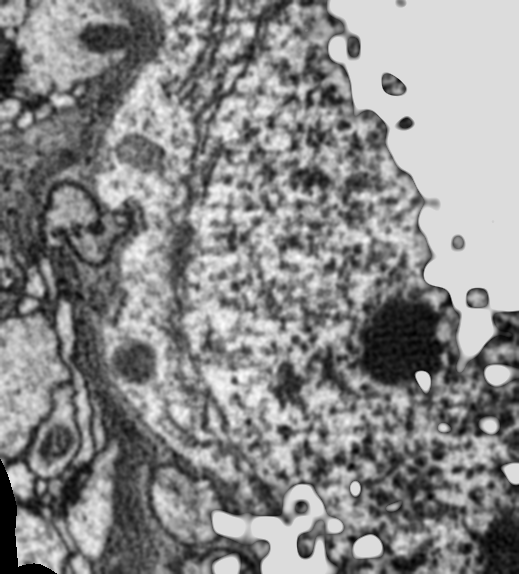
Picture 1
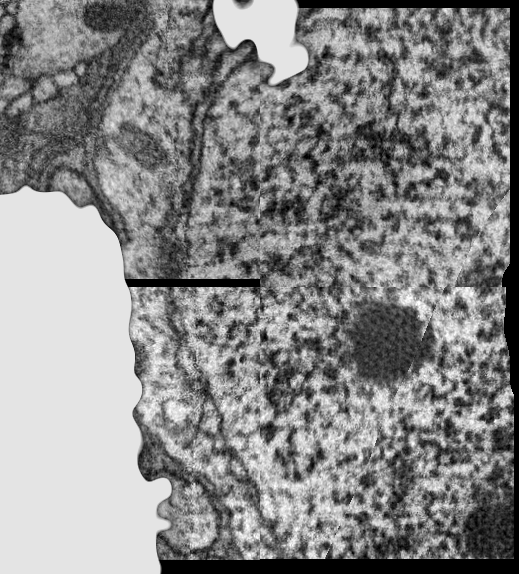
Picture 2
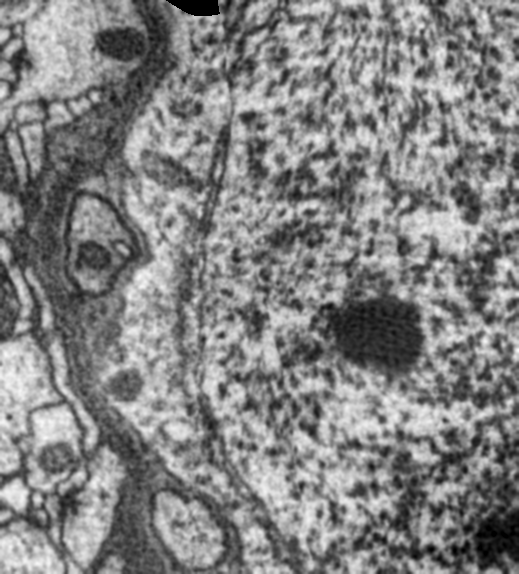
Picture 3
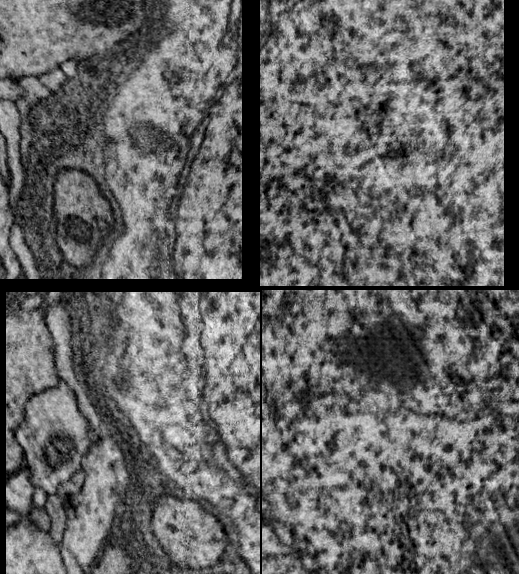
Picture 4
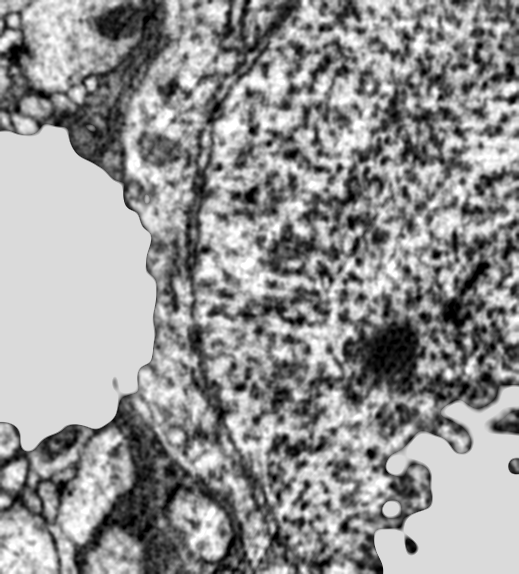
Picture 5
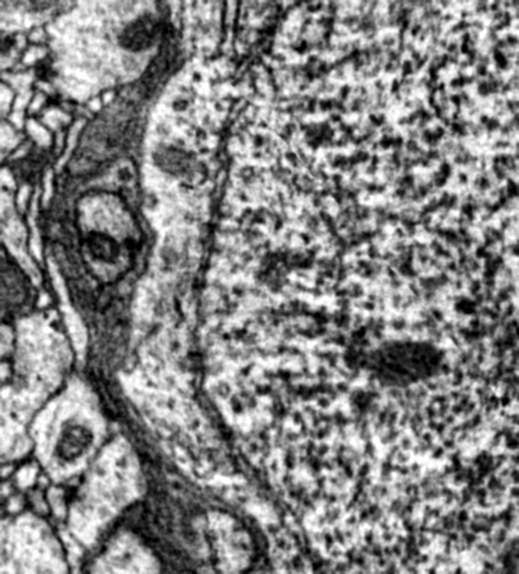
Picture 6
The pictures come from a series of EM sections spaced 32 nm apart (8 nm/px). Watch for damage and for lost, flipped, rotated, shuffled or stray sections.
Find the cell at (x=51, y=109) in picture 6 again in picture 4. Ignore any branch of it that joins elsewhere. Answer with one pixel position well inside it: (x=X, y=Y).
(x=9, y=89)

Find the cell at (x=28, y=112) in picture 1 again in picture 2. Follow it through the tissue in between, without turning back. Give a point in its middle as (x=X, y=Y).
(x=20, y=105)

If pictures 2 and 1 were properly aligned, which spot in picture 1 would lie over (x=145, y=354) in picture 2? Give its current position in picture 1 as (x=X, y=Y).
(x=149, y=356)

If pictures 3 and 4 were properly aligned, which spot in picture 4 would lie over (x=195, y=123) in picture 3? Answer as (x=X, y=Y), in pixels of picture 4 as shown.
(x=186, y=89)

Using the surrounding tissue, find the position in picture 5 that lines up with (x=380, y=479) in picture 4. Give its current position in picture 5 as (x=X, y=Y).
(x=370, y=479)

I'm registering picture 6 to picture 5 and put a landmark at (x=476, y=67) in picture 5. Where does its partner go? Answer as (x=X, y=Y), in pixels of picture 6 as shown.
(x=465, y=58)

